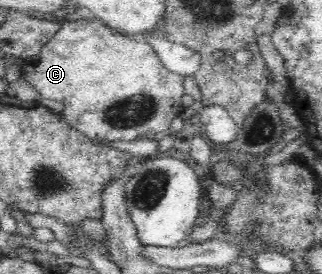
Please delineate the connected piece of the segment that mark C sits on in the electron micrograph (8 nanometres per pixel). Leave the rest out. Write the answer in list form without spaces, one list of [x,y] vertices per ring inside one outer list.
[[[99,18],[92,19],[82,19],[75,21],[63,20],[61,22],[59,30],[54,34],[53,38],[41,50],[23,61],[23,76],[29,84],[35,87],[35,90],[39,92],[44,99],[52,99],[53,101],[58,101],[61,103],[64,109],[64,116],[67,119],[67,123],[74,127],[79,133],[82,133],[86,138],[91,140],[103,140],[106,142],[115,142],[115,140],[131,140],[145,139],[145,138],[157,138],[161,132],[169,130],[173,120],[179,116],[179,112],[183,110],[181,108],[181,98],[185,95],[185,90],[183,90],[183,79],[185,76],[177,74],[176,72],[171,72],[163,63],[162,59],[159,58],[159,55],[156,53],[154,46],[142,38],[135,38],[129,35],[123,35],[110,29],[105,25]]]

